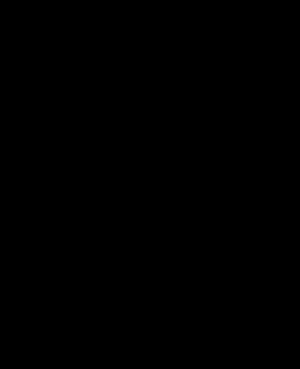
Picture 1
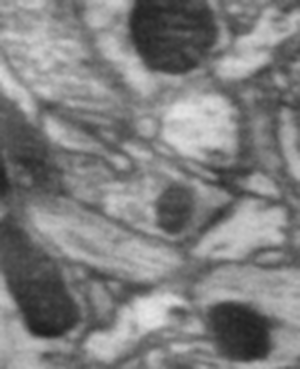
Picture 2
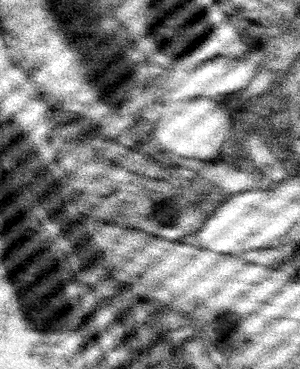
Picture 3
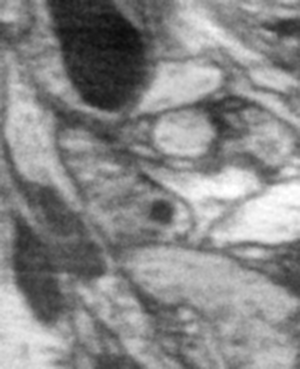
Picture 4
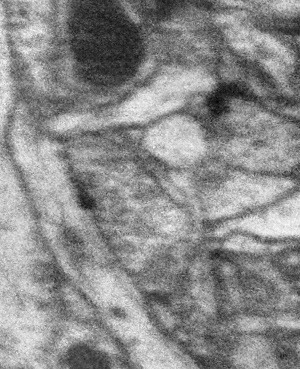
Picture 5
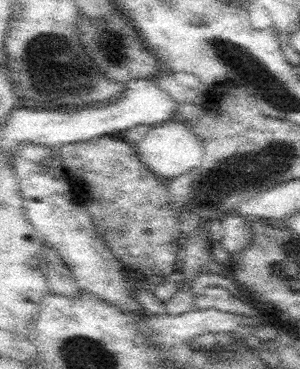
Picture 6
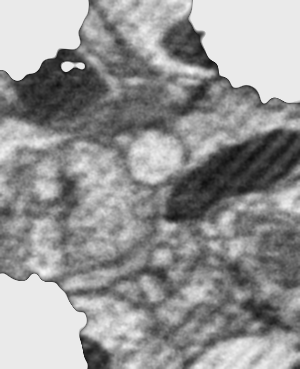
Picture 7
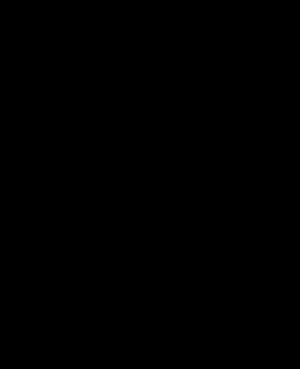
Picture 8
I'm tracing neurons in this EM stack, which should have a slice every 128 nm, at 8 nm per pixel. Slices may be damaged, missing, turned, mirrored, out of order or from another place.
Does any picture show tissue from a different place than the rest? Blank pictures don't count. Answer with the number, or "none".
none

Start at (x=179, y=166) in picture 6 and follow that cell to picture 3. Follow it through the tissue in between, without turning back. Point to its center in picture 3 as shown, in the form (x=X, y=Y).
(x=195, y=129)

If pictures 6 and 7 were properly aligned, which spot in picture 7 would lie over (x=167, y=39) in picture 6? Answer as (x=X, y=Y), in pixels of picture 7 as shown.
(x=157, y=39)

